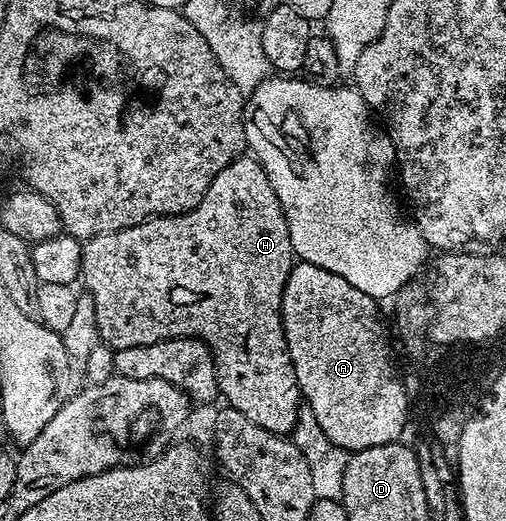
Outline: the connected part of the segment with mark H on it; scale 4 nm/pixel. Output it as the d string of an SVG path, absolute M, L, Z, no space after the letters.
M243 155L228 167L224 167L224 171L220 171L220 175L216 175L216 179L212 179L204 200L196 208L189 209L187 213L174 213L171 217L150 217L147 221L140 222L139 225L91 237L82 246L80 281L81 284L86 284L86 289L90 292L87 293L88 300L94 305L98 336L103 342L108 343L112 350L117 351L137 345L151 345L157 341L168 341L171 337L197 337L210 349L214 360L214 370L218 373L218 392L223 398L226 396L225 404L246 416L252 423L258 424L264 431L290 435L298 426L298 414L304 405L304 398L298 389L296 371L290 362L281 315L282 292L295 264L296 254L292 247L292 239L280 199L276 199L276 191L272 191L272 183L257 160L253 156Z

